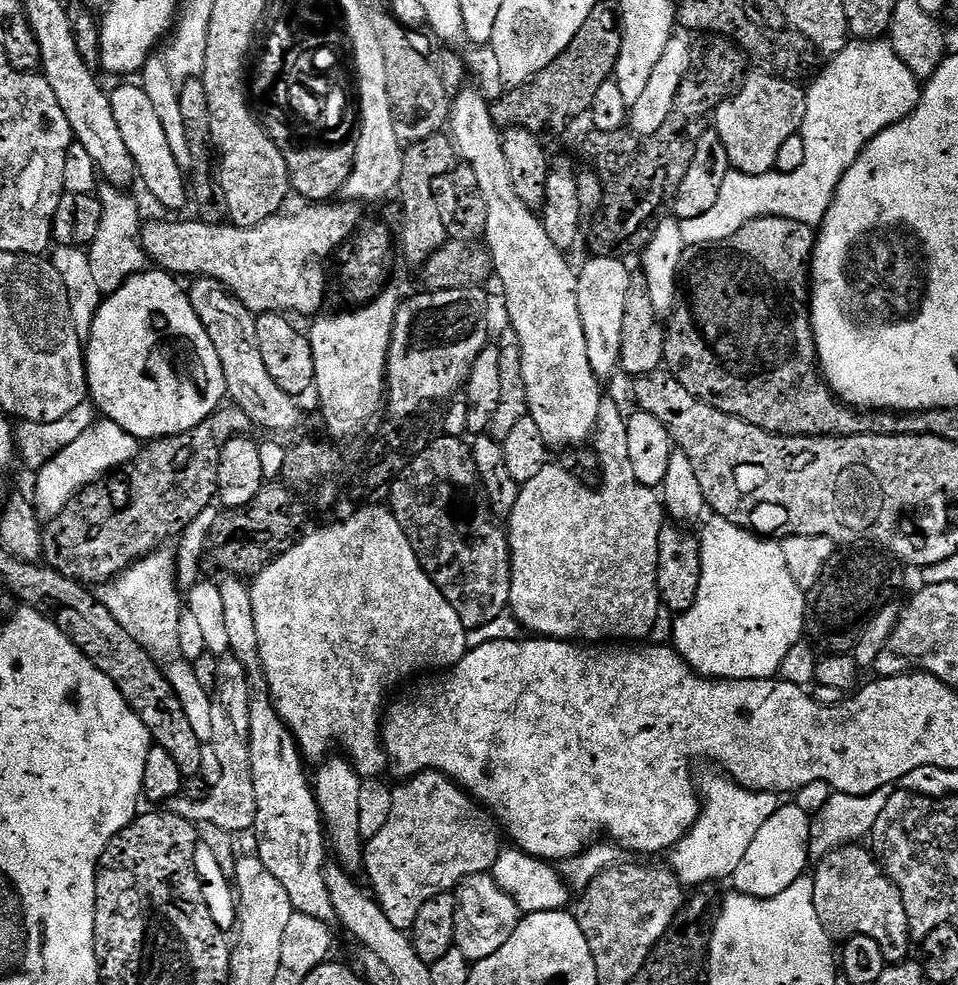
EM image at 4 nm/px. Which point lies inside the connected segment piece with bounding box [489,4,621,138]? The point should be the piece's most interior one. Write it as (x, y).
(545, 105)

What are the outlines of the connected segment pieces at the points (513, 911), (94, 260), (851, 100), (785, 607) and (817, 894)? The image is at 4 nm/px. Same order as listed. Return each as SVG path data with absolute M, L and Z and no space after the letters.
M486 872L467 876L461 884L456 885L454 893L454 947L462 950L469 962L490 958L490 954L502 947L506 938L510 938L510 934L514 934L514 930L519 926L522 919L519 905L514 897L506 894L506 890L502 890L495 878Z
M111 186L101 187L98 192L102 222L98 226L96 239L90 245L88 258L94 279L104 294L117 292L130 277L145 271L150 264L144 245L140 243L140 208L136 205L135 198L127 196L128 194L127 191Z
M881 38L878 40L857 40L853 39L840 53L831 57L827 61L828 65L819 72L818 75L811 81L812 85L807 85L806 88L806 118L804 119L804 127L802 135L806 142L806 158L802 162L802 166L798 166L798 170L793 172L782 172L773 170L762 174L761 176L747 176L744 172L729 170L726 174L726 182L722 182L722 190L718 194L718 202L714 202L714 206L710 206L710 210L706 210L706 214L698 214L698 218L690 218L689 220L680 220L679 225L682 230L682 238L685 245L692 246L692 244L700 244L696 246L707 246L710 244L717 244L719 240L729 240L734 234L738 234L738 230L742 230L748 225L751 220L757 220L763 216L781 216L782 218L790 218L797 220L803 224L810 224L819 226L824 223L824 216L830 210L832 199L836 193L836 188L842 182L842 178L850 166L854 166L854 162L860 157L860 152L875 138L882 130L886 130L890 126L894 126L900 120L907 120L908 116L918 106L922 95L921 81L916 79L916 76L910 70L910 66L906 66L906 62L902 62L902 58L898 58L898 54L893 50L891 43L887 39Z
M713 515L711 517L712 521L709 522L708 525L704 528L704 533L701 531L699 533L698 539L700 541L700 553L702 554L702 578L700 579L700 589L698 590L698 598L694 602L694 606L689 612L685 612L683 614L677 615L675 617L675 624L673 626L673 634L672 640L674 641L674 647L677 652L683 656L684 661L686 661L694 671L700 673L701 676L705 678L723 678L725 680L767 680L769 678L775 677L777 675L776 672L779 670L780 667L783 668L783 673L792 674L788 672L804 672L804 678L806 681L813 683L815 681L815 674L816 674L816 663L818 661L818 654L815 654L814 650L815 647L809 642L799 642L800 635L805 635L806 632L806 592L805 589L802 589L798 586L798 582L794 582L794 574L790 574L790 566L786 566L786 558L783 554L781 554L779 547L775 543L772 542L765 542L763 539L757 538L749 529L746 528L739 528L737 524L734 522L730 522L729 520L724 520L718 515Z
M851 842L834 849L815 865L814 907L832 938L865 936L878 942L880 953L888 964L909 959L908 947L914 944L912 931L906 918L902 894L893 880L880 867L877 857L867 847Z

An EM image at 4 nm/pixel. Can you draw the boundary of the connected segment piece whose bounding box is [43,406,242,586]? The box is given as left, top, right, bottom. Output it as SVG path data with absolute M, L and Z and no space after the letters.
M235 406L229 407L229 409L229 412L224 412L225 410L217 411L215 414L209 416L203 424L199 424L197 428L190 429L189 432L183 432L177 436L164 436L160 440L153 440L145 443L140 449L139 456L136 457L132 463L125 464L122 468L123 474L125 473L128 475L128 480L123 480L120 474L112 474L103 482L91 484L83 491L77 493L72 501L65 506L65 509L58 514L56 520L43 529L43 559L47 561L51 567L55 568L57 572L63 572L83 582L85 585L99 586L107 583L109 580L115 579L116 576L126 571L127 568L137 560L141 560L152 552L155 552L165 543L166 540L164 539L166 539L167 536L173 536L173 538L179 537L191 520L198 517L198 514L201 514L202 510L205 510L208 505L211 505L213 501L217 499L220 490L218 486L218 462L220 461L220 455L226 446L226 442L230 442L233 436L241 431L240 420L242 421L242 413L240 409Z

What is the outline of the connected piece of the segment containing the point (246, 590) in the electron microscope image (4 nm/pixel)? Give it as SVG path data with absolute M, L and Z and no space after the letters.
M231 578L232 580L219 581L220 593L222 594L222 607L226 621L226 635L230 642L228 647L235 659L241 660L244 670L248 673L248 682L251 688L250 696L250 770L254 778L254 798L256 799L256 848L260 860L282 882L282 890L290 894L290 902L297 912L305 912L307 916L313 916L319 920L331 921L336 911L330 900L330 890L326 890L326 878L324 869L324 848L326 852L326 833L324 822L320 814L320 807L316 801L316 793L310 783L310 776L304 773L305 757L296 746L296 740L292 737L292 731L284 723L284 719L276 712L275 703L266 688L266 681L260 666L260 647L258 646L258 626L254 626L254 606L252 605L252 589L243 579Z

